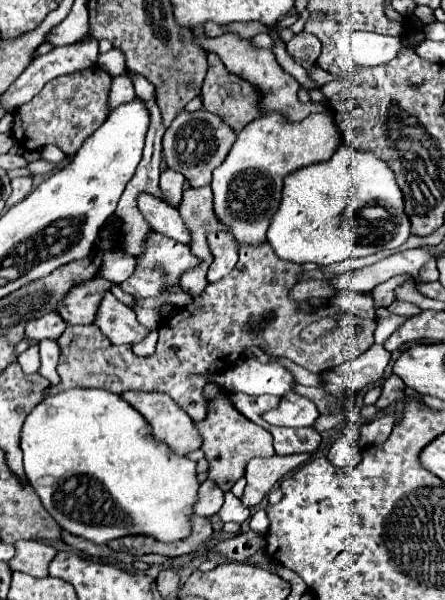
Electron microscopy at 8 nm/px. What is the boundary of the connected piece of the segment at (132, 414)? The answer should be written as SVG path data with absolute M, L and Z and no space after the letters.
M66 389L48 395L22 425L24 469L44 509L68 533L104 545L126 535L148 535L162 543L182 541L190 535L190 519L198 501L196 461L174 455L162 441L154 441L148 421L120 395L104 389Z

